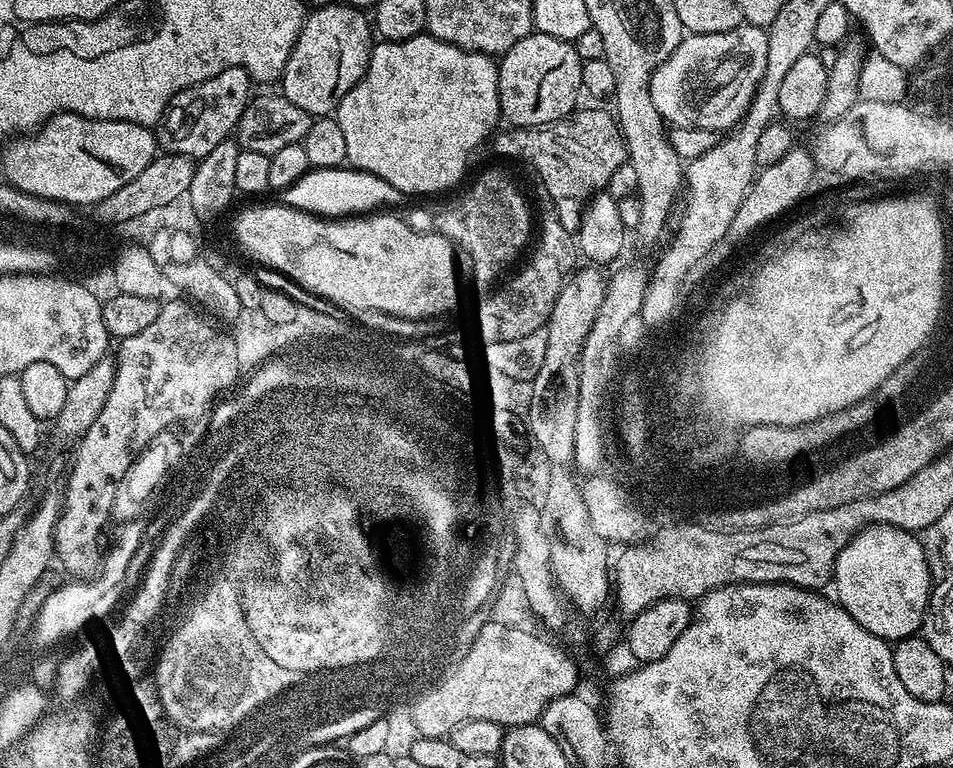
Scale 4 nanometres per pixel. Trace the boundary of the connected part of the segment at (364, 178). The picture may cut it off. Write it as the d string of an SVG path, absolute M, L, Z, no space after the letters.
M345 166L342 168L311 169L298 182L283 189L280 200L289 208L329 219L347 218L352 215L372 214L388 210L405 200L405 193L386 182L384 178Z

